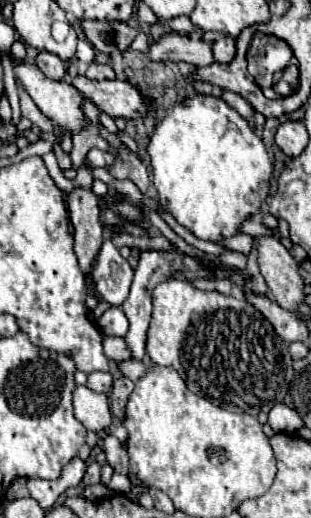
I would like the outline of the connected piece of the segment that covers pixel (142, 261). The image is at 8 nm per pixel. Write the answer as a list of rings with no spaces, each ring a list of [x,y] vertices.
[[[140,250],[138,254],[138,266],[134,270],[134,280],[130,286],[130,296],[124,300],[122,310],[126,314],[126,318],[130,320],[130,330],[126,334],[126,342],[130,344],[130,352],[134,356],[134,360],[142,360],[146,354],[146,328],[150,324],[150,312],[152,312],[152,290],[174,276],[184,276],[186,280],[198,280],[198,278],[210,278],[210,280],[222,280],[222,278],[230,278],[230,268],[224,264],[214,264],[214,266],[206,266],[202,260],[182,254],[180,250]]]

